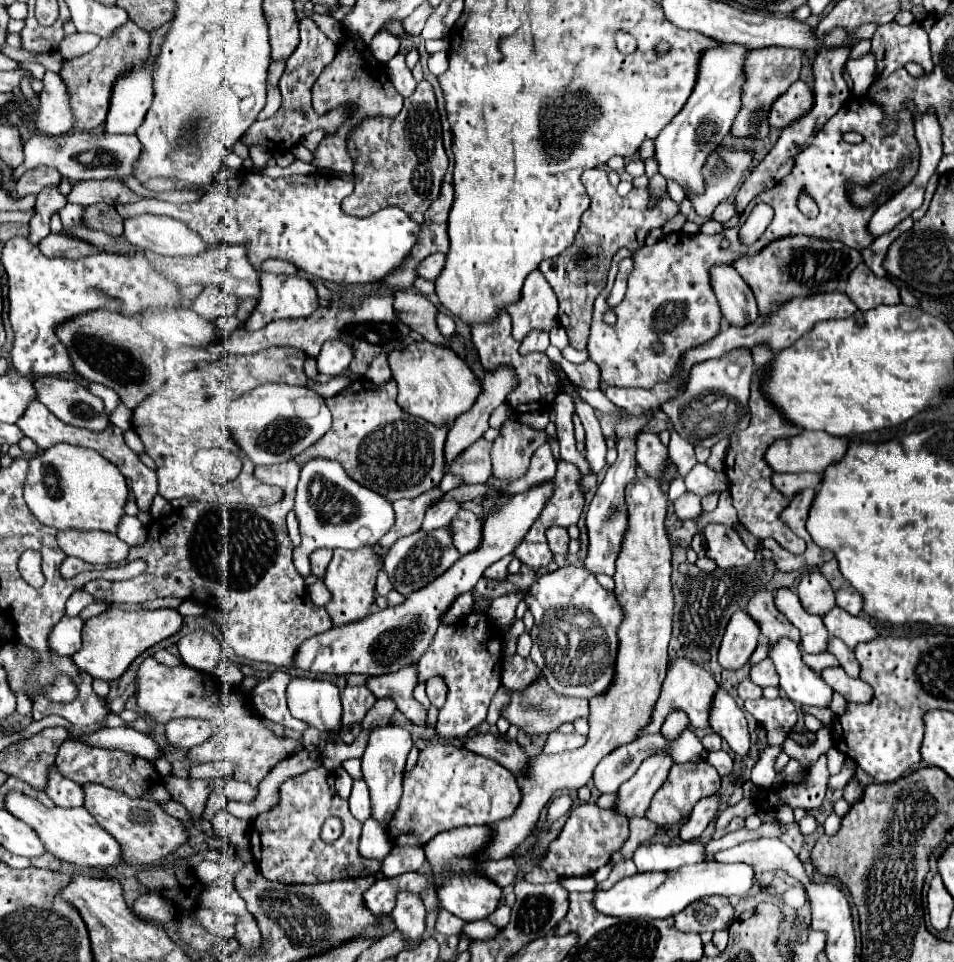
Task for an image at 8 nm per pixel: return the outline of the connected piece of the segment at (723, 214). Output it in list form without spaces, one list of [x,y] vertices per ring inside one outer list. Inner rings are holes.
[[[721,202],[715,212],[713,212],[713,220],[719,220],[719,222],[727,222],[729,218],[733,218],[735,214],[735,206],[733,202]]]

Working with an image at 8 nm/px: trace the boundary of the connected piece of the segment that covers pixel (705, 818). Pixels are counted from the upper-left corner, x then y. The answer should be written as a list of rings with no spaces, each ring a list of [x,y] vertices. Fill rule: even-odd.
[[[711,794],[709,798],[701,798],[701,802],[697,802],[697,806],[693,808],[689,820],[681,826],[681,840],[689,842],[699,838],[699,834],[709,826],[709,822],[715,820],[717,812],[721,806],[721,796],[719,794]]]

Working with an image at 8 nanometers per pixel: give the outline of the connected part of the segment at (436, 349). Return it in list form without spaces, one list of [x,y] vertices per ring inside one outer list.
[[[421,342],[419,346],[407,346],[403,350],[393,350],[389,356],[393,378],[399,384],[397,404],[413,416],[419,416],[435,426],[453,422],[465,410],[469,410],[481,392],[481,384],[467,364],[445,346],[431,346],[431,342]]]

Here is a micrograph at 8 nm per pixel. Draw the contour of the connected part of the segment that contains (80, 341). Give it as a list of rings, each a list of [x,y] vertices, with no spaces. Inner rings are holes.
[[[93,310],[57,326],[57,336],[67,348],[75,372],[89,382],[99,382],[113,388],[129,410],[135,410],[139,402],[143,402],[165,382],[165,346],[161,340],[145,332],[137,318]]]

